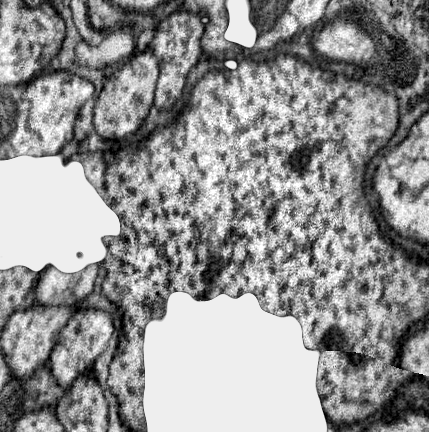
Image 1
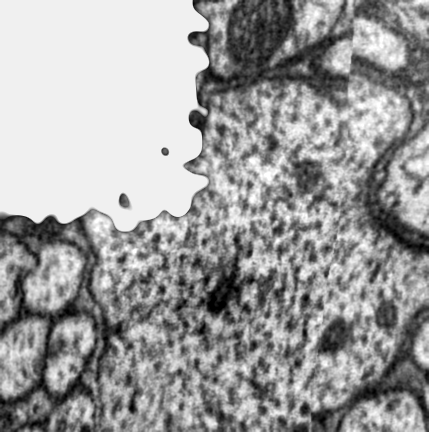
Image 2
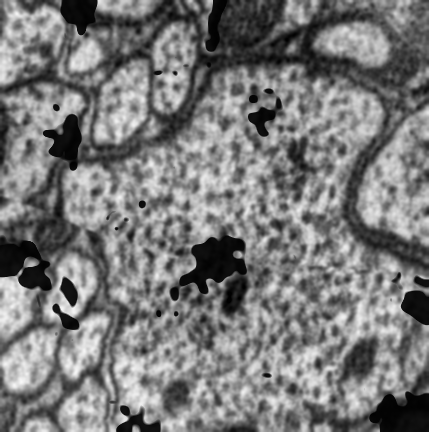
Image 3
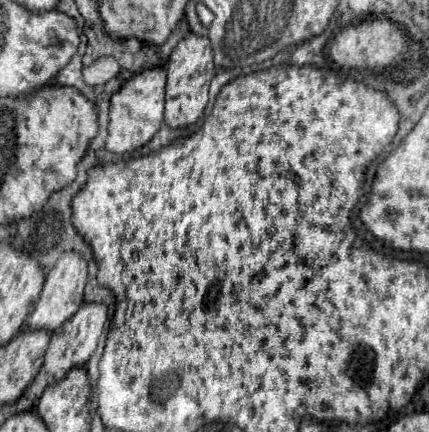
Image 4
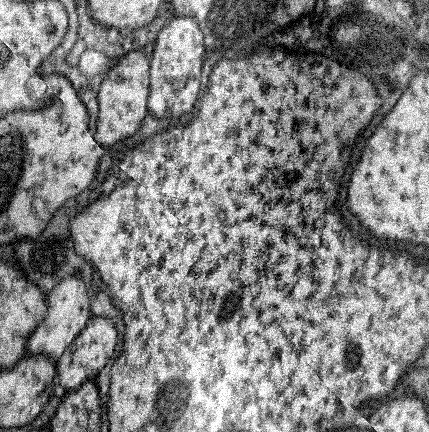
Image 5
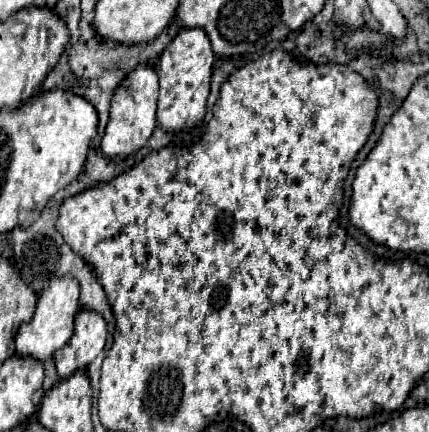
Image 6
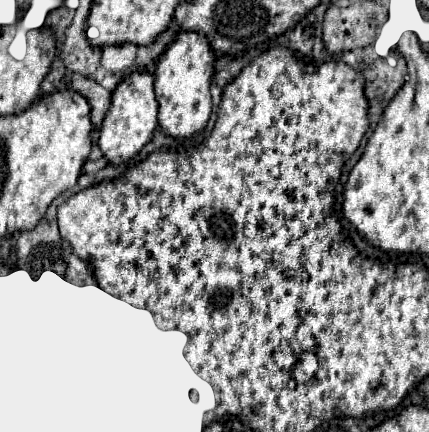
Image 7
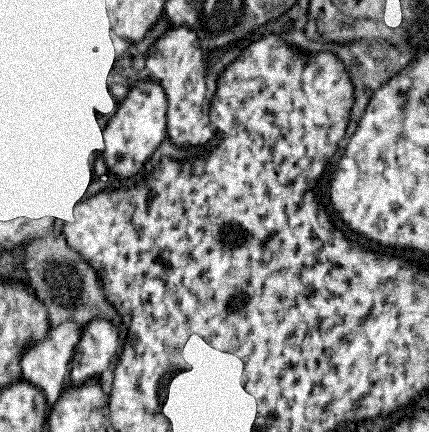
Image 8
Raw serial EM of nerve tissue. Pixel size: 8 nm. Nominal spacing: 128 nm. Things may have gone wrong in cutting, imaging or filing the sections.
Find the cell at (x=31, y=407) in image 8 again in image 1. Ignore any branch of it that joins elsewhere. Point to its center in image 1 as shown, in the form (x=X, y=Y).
(x=26, y=343)

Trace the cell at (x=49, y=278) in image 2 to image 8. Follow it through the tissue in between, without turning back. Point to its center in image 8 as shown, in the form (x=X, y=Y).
(x=46, y=366)

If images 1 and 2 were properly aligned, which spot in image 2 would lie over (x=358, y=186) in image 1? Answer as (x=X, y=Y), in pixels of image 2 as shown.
(x=371, y=184)

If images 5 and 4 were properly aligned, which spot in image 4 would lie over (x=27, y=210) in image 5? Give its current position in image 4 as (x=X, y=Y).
(x=21, y=194)

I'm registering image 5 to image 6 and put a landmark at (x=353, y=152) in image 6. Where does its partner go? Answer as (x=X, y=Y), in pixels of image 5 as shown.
(x=343, y=142)

